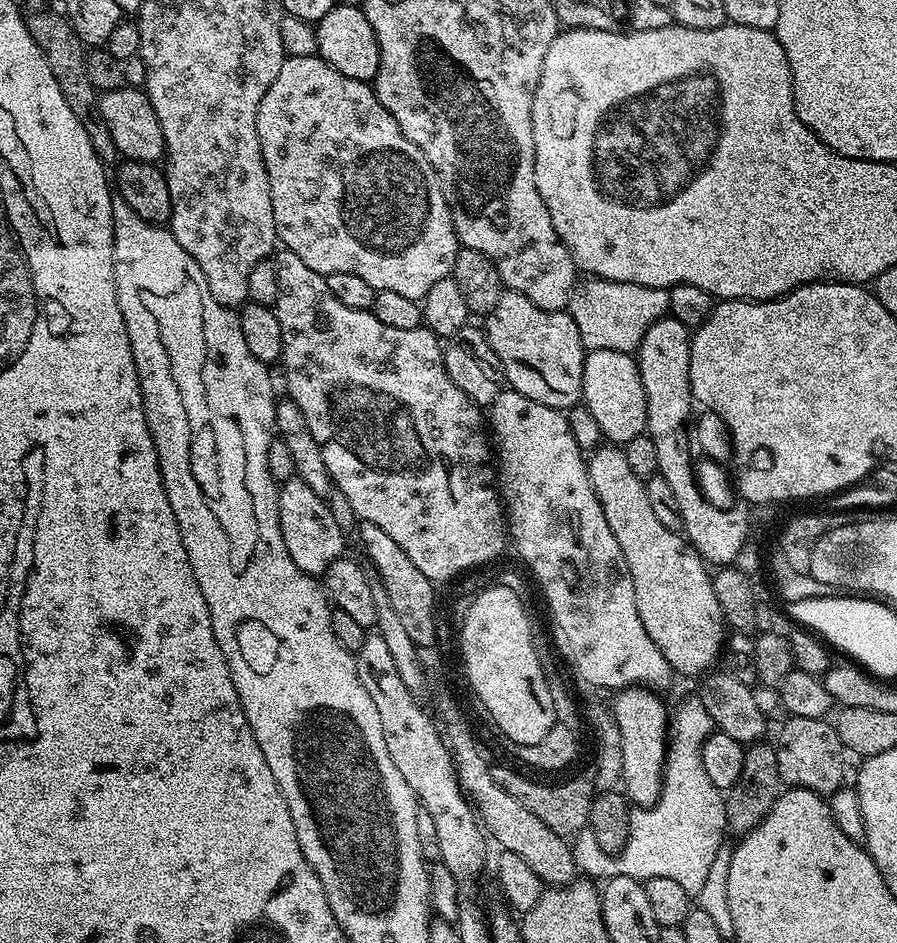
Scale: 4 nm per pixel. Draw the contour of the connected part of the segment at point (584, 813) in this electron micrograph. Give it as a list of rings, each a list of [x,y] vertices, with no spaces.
[[[594,762],[588,763],[580,774],[570,780],[554,785],[534,782],[506,766],[499,766],[499,764],[492,765],[491,778],[512,797],[520,800],[555,833],[565,838],[573,837],[587,827],[593,798],[598,794],[596,790],[597,766]]]

